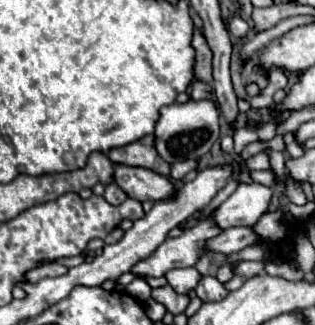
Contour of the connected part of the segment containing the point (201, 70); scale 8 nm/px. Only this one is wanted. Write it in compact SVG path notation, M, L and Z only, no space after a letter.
M198 29L194 31L192 47L196 49L196 65L194 65L196 79L200 79L200 81L212 81L212 51L210 51L204 35Z

